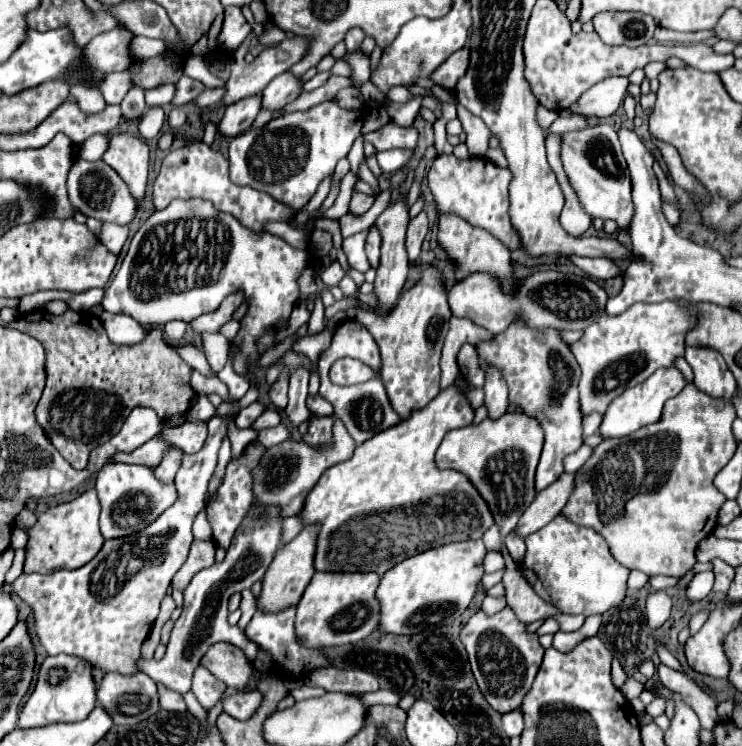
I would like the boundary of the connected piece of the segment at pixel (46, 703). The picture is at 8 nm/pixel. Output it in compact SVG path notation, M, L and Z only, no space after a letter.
M70 655L46 657L40 665L36 687L18 713L18 727L32 729L46 727L52 723L76 723L86 719L90 711L96 707L96 685L90 669L92 665L88 661L80 661L78 657Z

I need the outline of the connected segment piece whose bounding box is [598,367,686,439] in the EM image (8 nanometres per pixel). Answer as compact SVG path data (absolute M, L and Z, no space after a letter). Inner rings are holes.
M672 367L672 369L658 369L644 383L628 387L620 397L616 397L616 401L612 401L612 405L608 405L608 409L604 413L604 419L602 419L602 425L598 429L600 437L602 439L626 437L626 435L638 431L644 425L656 423L660 419L660 415L662 415L662 405L668 399L676 397L684 389L684 385L686 385L684 375L676 367Z

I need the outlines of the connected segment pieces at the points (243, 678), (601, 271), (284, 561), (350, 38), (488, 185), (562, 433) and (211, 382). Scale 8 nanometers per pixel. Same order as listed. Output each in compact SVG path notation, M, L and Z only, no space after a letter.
M214 643L202 657L202 665L208 667L228 687L244 689L252 675L252 667L242 649L230 643Z
M572 257L570 259L576 267L580 267L582 271L586 271L590 277L606 281L612 279L616 275L622 275L614 263L614 259L610 257Z
M308 525L300 531L300 535L278 549L272 565L268 567L264 579L262 579L262 591L256 597L256 607L264 613L270 611L284 611L288 607L298 605L304 589L308 587L312 575L314 575L314 549L316 549L316 525Z
M360 29L348 31L348 35L346 35L346 39L344 39L344 43L346 43L346 53L356 53L356 51L360 49L362 41L364 41L364 33L362 33Z
M438 155L426 179L441 211L455 213L476 227L492 231L492 235L500 239L510 251L520 247L520 239L512 229L508 217L508 185L512 181L512 173L508 169L496 167L484 157L470 157L462 161L454 155Z
M512 321L512 325L504 333L494 335L490 341L476 343L476 353L478 353L480 369L486 373L488 367L496 367L502 373L504 381L508 383L510 401L516 407L520 407L526 415L534 417L544 431L544 449L536 469L536 491L542 491L562 475L564 471L562 459L574 453L576 449L580 449L582 445L582 413L580 413L580 399L578 399L580 367L572 357L572 349L562 339L562 333L558 329L528 329L524 321Z
M194 371L192 373L192 385L196 389L196 393L204 392L207 395L216 394L222 397L224 403L230 403L230 395L228 395L228 387L218 379L218 377L204 377L202 373Z

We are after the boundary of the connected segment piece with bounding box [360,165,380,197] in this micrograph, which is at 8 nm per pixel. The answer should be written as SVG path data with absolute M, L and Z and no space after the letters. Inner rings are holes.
M360 165L360 179L362 181L366 181L370 187L372 187L372 191L374 191L374 197L378 197L380 195L380 187L378 187L378 177L368 169L368 165Z

